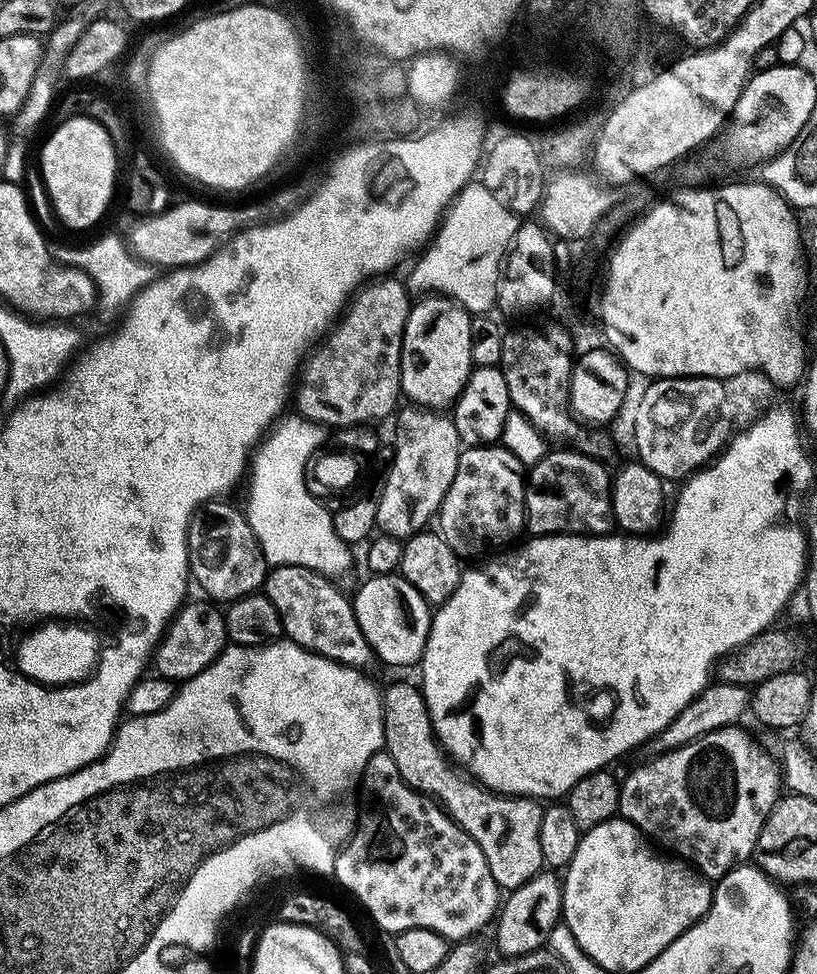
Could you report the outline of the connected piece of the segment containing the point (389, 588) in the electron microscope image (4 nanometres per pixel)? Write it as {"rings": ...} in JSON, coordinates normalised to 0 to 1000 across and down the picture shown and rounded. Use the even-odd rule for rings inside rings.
{"rings":[[[486,588],[449,592],[431,612],[435,634],[459,675],[477,684],[508,685],[519,674],[529,642],[529,622],[498,594]]]}

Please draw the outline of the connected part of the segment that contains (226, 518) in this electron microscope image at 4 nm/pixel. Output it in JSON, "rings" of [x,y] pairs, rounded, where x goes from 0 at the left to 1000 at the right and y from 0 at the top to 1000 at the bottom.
{"rings":[[[255,513],[230,533],[231,590],[252,608],[251,613],[267,620],[284,619],[319,605],[330,583],[302,529],[277,514]]]}

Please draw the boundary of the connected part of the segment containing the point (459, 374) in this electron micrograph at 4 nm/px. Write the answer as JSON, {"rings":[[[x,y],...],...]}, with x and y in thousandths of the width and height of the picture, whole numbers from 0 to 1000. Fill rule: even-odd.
{"rings":[[[515,303],[497,326],[492,347],[490,400],[506,416],[548,421],[565,405],[579,380],[575,363],[575,335],[579,321],[543,303]]]}

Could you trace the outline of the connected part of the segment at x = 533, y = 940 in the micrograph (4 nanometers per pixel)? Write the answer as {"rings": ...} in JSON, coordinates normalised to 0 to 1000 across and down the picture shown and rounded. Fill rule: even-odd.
{"rings":[[[663,893],[616,921],[605,945],[607,965],[612,969],[622,969],[627,965],[624,977],[628,983],[665,974],[678,951],[687,948],[689,934],[690,909],[687,900],[679,894]]]}

